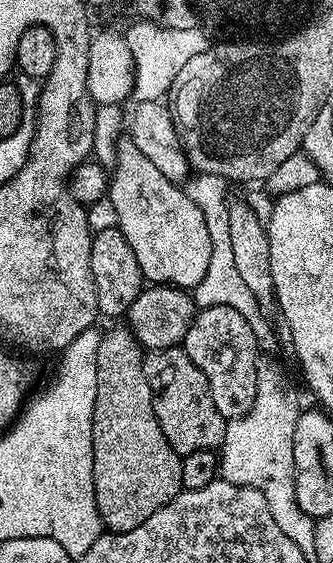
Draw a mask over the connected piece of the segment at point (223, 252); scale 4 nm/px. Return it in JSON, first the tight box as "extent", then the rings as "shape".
{"extent":[188,174,276,352],"shape":[[[198,174],[193,177],[195,180],[189,181],[188,195],[191,205],[197,211],[204,214],[204,222],[208,226],[208,234],[211,242],[214,243],[212,258],[209,259],[208,271],[204,274],[204,278],[193,289],[192,295],[197,307],[208,307],[218,305],[232,305],[240,313],[244,314],[245,320],[252,326],[254,335],[256,336],[259,349],[264,352],[275,351],[276,336],[270,328],[267,315],[261,311],[258,303],[255,302],[252,292],[246,286],[242,276],[240,276],[234,256],[232,255],[232,246],[229,244],[228,234],[228,214],[229,203],[226,198],[226,188],[228,181],[223,176],[208,176]]]}

